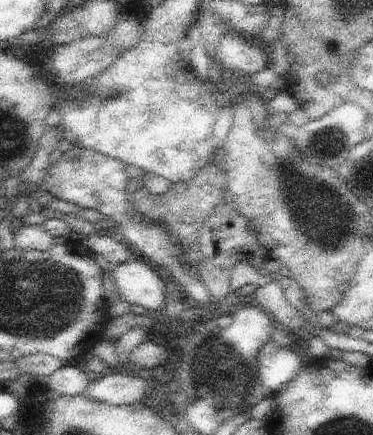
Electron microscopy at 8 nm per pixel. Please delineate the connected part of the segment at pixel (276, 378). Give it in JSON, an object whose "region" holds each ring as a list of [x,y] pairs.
{"region":[[[274,340],[267,341],[258,354],[258,375],[261,384],[270,396],[290,381],[302,367],[302,355],[278,345]]]}

